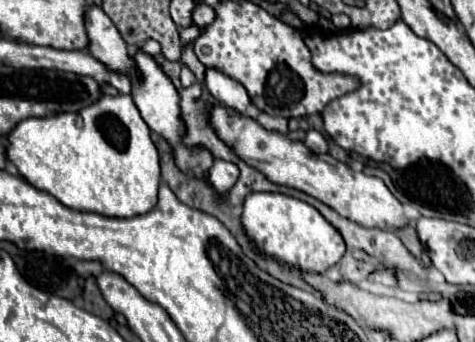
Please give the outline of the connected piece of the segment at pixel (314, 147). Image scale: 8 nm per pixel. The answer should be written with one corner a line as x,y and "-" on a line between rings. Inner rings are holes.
307,130
303,144
305,144
311,152
315,152
315,154
327,154
327,140
325,140
325,136
323,136
321,132
317,132
317,130

